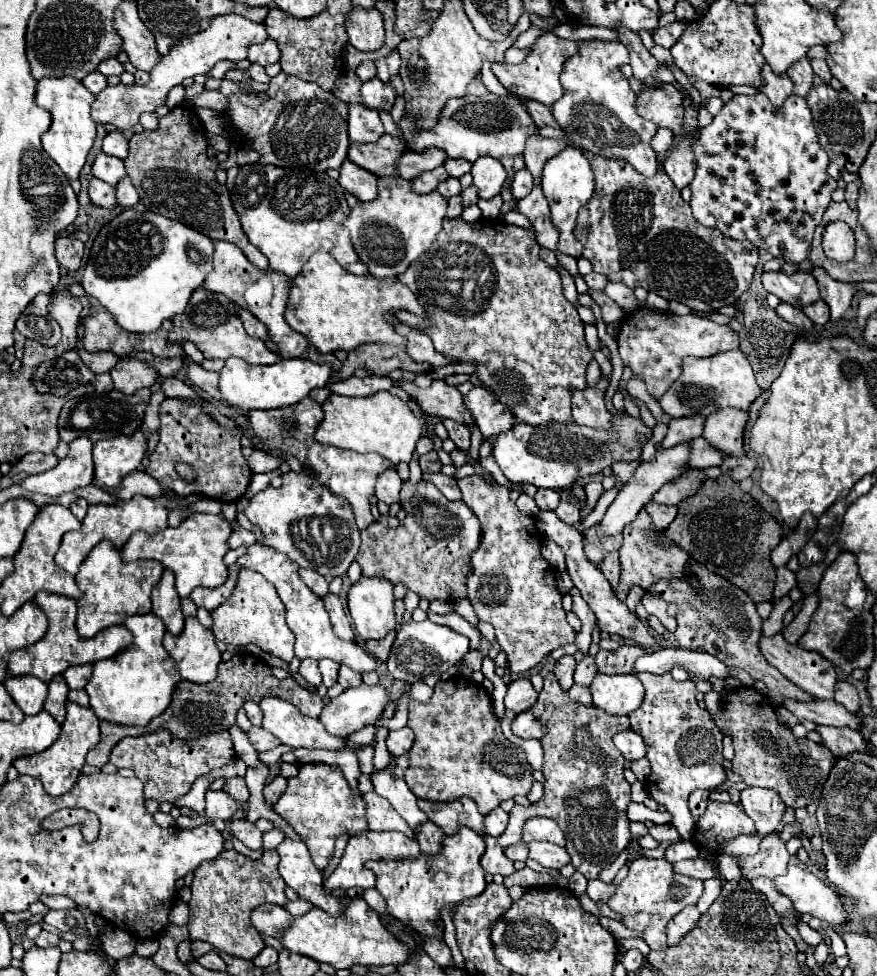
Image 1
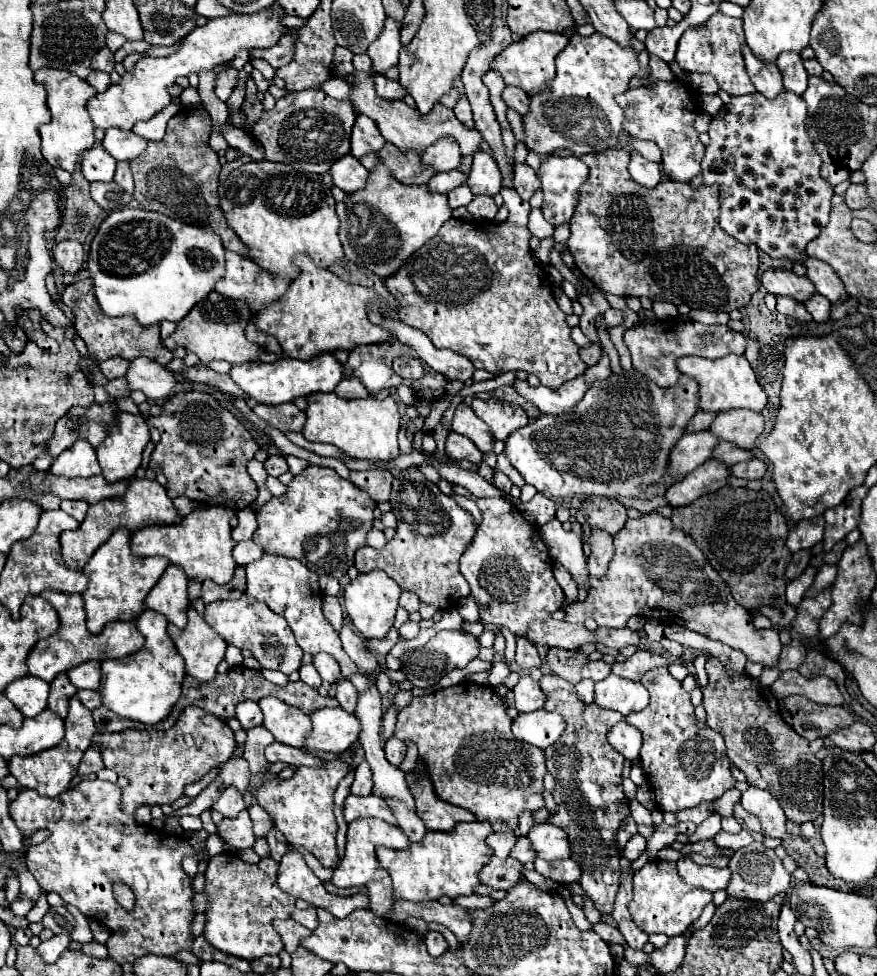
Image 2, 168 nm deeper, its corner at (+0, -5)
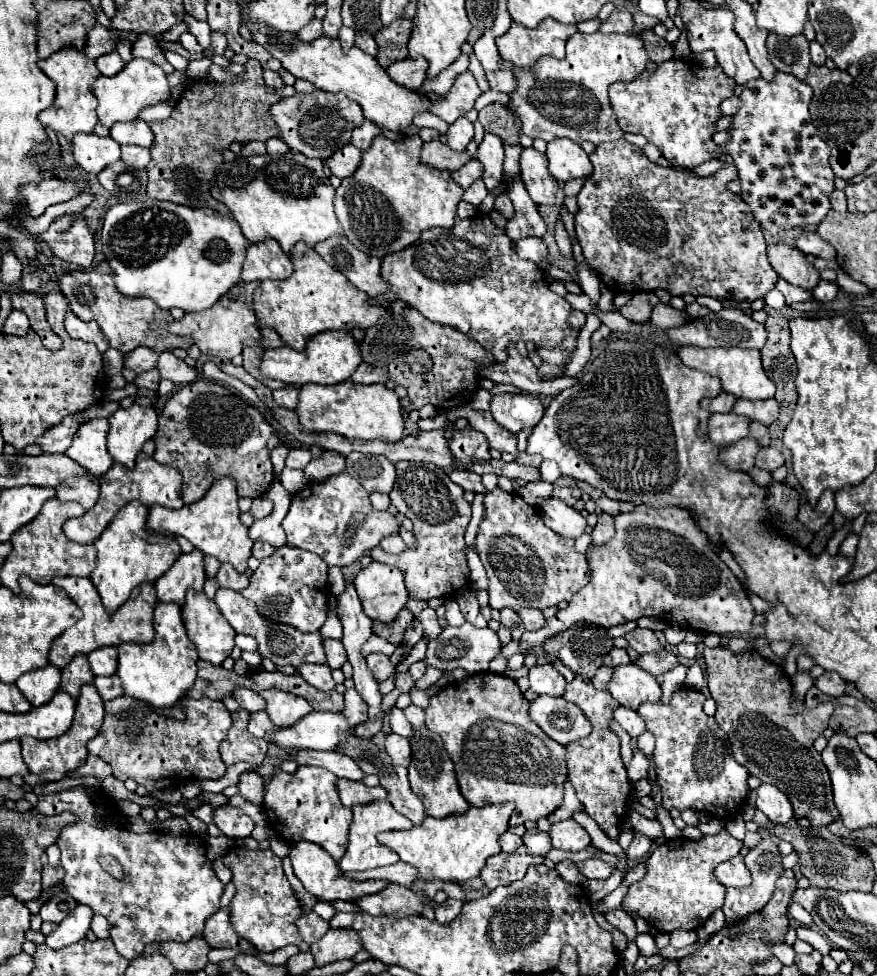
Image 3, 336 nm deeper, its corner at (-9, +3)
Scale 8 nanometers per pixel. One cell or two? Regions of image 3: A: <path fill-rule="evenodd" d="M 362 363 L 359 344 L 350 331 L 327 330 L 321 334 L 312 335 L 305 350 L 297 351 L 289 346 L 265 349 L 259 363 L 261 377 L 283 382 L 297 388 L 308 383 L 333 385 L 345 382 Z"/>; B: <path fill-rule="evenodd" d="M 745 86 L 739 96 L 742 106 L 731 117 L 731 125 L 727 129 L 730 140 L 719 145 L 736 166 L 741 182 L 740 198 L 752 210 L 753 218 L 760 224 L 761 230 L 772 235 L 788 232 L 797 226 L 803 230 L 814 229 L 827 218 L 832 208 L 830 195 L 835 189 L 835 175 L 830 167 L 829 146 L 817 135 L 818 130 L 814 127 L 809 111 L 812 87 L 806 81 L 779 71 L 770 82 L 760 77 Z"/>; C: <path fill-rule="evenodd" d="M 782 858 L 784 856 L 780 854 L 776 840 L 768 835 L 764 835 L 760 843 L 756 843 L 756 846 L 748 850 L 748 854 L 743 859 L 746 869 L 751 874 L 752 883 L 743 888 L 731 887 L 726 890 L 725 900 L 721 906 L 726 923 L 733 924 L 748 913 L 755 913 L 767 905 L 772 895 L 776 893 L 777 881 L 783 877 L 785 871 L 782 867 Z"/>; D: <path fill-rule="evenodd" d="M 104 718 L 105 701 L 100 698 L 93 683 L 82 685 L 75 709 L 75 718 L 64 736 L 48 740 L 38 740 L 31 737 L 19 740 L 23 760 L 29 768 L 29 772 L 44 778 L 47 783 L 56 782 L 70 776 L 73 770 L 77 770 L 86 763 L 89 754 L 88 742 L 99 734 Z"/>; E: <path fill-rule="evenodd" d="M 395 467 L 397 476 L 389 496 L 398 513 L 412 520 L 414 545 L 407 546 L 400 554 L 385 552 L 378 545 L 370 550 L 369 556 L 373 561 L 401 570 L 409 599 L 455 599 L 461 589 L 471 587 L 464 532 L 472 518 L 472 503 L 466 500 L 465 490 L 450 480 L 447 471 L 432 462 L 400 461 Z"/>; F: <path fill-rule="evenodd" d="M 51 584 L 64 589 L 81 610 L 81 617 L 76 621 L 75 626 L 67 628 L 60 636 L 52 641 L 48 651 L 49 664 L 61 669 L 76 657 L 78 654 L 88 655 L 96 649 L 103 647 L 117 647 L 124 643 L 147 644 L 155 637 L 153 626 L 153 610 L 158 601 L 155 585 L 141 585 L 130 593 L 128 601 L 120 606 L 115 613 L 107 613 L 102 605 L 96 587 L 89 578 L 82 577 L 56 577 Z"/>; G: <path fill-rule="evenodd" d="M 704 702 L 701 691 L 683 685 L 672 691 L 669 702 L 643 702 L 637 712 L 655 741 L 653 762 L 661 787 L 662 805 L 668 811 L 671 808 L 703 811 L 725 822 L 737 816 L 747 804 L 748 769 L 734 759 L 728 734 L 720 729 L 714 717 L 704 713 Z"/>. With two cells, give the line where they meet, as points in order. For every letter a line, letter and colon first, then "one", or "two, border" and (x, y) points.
A: one
B: one
C: one
D: one
E: one
F: one
G: one

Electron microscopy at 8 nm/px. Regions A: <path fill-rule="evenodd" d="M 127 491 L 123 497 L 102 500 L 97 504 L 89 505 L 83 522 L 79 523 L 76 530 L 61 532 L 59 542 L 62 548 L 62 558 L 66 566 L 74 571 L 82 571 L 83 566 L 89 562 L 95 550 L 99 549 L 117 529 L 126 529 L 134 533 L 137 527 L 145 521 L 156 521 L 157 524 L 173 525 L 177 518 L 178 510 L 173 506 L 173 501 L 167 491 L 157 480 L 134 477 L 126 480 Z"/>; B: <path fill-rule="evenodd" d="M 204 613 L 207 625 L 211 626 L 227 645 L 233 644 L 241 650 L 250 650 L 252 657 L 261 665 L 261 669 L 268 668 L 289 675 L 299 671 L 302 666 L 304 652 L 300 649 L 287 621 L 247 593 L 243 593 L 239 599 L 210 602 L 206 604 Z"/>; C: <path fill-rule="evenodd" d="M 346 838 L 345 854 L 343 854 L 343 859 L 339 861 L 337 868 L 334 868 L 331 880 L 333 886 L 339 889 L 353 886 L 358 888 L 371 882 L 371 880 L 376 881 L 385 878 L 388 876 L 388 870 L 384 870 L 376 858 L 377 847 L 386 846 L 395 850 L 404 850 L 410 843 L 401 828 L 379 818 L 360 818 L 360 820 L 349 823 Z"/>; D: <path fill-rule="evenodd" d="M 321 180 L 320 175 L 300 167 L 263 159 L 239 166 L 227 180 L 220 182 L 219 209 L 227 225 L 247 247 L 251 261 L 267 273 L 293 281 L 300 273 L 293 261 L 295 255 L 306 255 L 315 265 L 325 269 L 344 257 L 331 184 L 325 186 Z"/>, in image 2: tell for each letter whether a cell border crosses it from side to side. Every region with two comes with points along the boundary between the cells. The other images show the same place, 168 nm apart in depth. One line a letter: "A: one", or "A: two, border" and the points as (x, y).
A: one
B: one
C: one
D: one

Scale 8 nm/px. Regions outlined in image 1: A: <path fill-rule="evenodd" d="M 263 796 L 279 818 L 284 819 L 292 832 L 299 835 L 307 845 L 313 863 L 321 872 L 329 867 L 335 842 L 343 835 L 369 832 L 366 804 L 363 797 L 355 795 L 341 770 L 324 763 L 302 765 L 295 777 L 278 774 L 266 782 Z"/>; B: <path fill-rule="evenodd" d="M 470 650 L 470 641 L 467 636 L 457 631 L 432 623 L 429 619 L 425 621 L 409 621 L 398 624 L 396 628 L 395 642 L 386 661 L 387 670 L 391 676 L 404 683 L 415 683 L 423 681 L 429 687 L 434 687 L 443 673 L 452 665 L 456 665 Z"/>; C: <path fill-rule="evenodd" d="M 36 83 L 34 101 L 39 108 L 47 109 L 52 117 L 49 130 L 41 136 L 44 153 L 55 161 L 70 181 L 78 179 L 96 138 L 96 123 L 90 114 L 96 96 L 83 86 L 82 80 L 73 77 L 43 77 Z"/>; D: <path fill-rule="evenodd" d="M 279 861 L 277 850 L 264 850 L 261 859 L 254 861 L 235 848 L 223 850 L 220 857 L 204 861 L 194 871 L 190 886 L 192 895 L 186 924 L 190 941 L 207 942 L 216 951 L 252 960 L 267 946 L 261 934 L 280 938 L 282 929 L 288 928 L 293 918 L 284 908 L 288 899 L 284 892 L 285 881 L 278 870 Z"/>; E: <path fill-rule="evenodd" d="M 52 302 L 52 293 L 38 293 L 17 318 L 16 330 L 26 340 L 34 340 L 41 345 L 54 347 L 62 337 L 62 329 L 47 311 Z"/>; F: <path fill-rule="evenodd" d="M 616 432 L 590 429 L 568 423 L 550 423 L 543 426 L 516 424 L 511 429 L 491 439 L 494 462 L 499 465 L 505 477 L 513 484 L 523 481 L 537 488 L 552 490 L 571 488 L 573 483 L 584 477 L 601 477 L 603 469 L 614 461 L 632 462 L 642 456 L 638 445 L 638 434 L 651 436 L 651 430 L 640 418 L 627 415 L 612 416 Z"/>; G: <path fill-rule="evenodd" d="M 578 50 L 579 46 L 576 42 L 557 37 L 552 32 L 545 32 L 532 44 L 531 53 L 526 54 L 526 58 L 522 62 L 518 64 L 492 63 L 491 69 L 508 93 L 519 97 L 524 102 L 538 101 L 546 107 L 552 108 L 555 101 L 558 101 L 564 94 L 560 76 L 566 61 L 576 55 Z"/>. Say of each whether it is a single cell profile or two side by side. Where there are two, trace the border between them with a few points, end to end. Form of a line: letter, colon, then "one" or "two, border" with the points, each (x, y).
A: two, border (288, 778), (285, 790), (272, 806)
B: one
C: one
D: two, border (283, 906), (264, 903), (251, 911), (249, 920), (260, 934)
E: one
F: one
G: one

